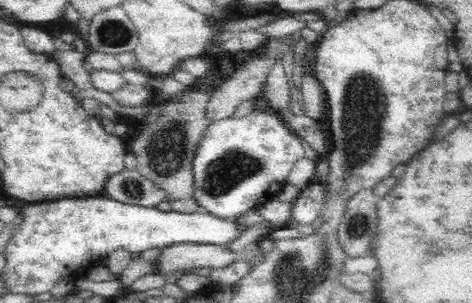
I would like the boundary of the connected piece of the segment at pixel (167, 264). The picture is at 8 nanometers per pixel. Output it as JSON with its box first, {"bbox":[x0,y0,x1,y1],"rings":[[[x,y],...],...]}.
{"bbox":[157,243,243,272],"rings":[[[207,243],[176,244],[163,249],[157,266],[167,272],[187,271],[191,268],[210,267],[223,269],[243,257],[241,252],[235,253],[227,246]]]}

